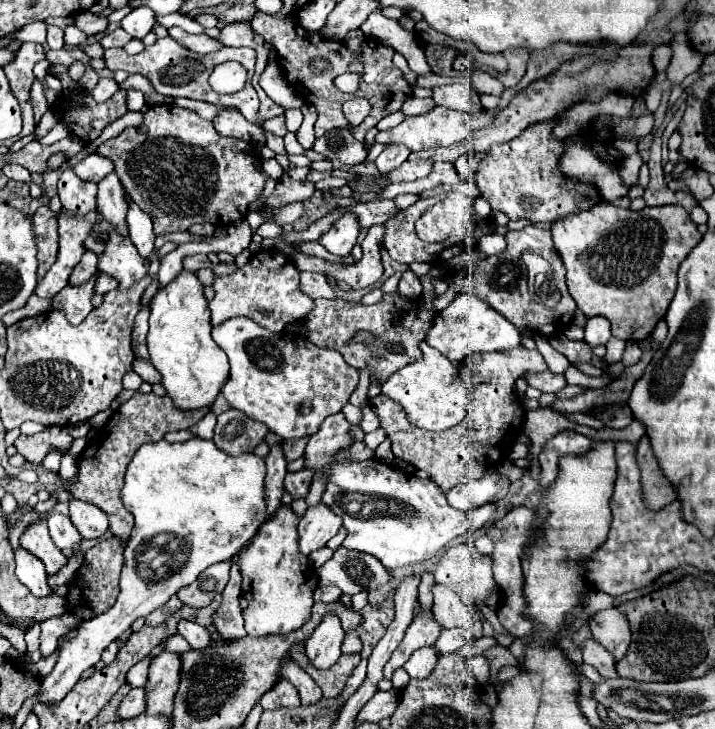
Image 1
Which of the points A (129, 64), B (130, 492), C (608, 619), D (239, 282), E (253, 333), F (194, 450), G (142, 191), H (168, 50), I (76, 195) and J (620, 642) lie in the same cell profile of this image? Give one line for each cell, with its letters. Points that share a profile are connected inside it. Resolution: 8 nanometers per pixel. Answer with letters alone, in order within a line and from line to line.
A H
B F
C J
D
E
G
I

